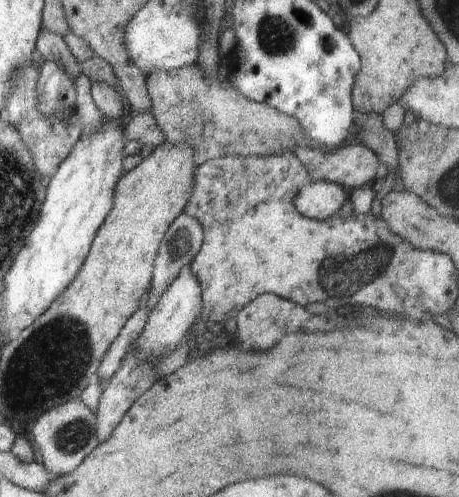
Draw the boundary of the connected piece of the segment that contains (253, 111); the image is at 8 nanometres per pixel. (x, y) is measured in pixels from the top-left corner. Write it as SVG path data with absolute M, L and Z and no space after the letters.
M189 66L176 71L153 70L146 75L146 85L152 102L152 114L161 128L165 141L174 144L189 144L193 148L193 160L197 164L224 156L267 156L267 154L285 154L285 152L297 153L298 157L306 159L321 146L313 144L303 136L303 128L293 116L287 116L279 112L277 108L271 108L269 104L261 104L255 100L245 98L233 88L229 78L219 79L218 74L207 77L202 66Z

